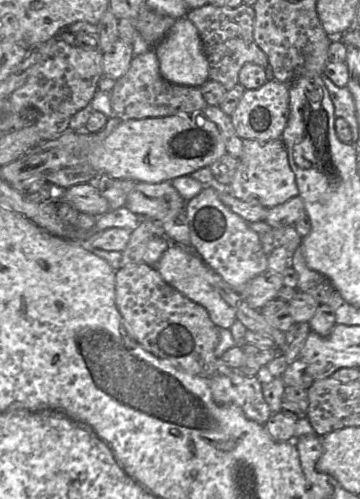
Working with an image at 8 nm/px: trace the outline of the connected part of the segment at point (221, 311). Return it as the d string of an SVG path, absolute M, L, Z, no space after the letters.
M171 244L155 266L155 269L167 284L191 301L205 308L211 321L217 327L231 330L231 327L237 320L236 313L221 297L219 292L208 282L207 268L208 266L192 249L190 250L176 244Z

